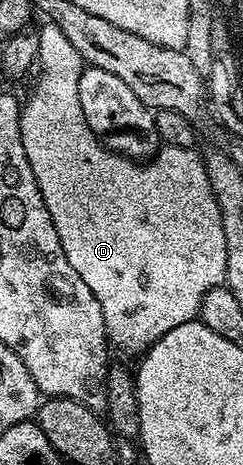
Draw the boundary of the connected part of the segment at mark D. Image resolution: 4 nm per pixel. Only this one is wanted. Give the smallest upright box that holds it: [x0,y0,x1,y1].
[20,22,227,354]

